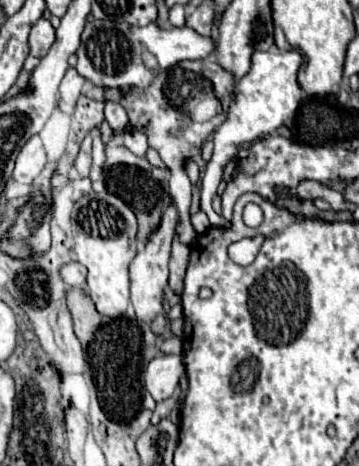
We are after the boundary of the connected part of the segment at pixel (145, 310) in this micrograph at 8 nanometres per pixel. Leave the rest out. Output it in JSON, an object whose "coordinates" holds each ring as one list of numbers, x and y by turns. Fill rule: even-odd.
{"coordinates":[[170,205,164,215,158,231,154,231,144,247,142,253,136,255,136,259,130,263,130,295,132,295,132,305,136,311,136,317,144,323,152,323,156,315,164,313,162,305,162,291,168,285,168,259,170,259,170,245,172,245,172,235,176,227,178,211,174,205]]}

